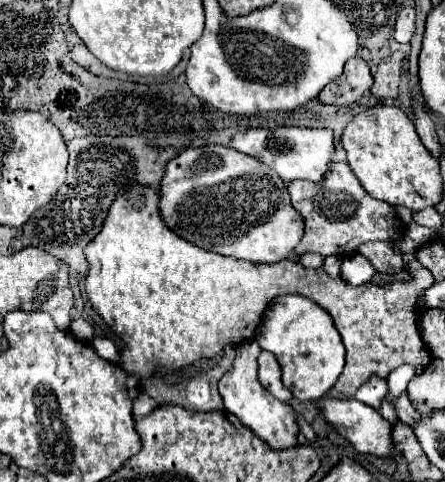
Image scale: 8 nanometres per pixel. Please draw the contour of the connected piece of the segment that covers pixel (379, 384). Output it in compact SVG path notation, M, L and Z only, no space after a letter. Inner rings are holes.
M370 379L370 383L364 383L354 399L378 409L378 403L382 403L382 395L386 395L386 379Z

